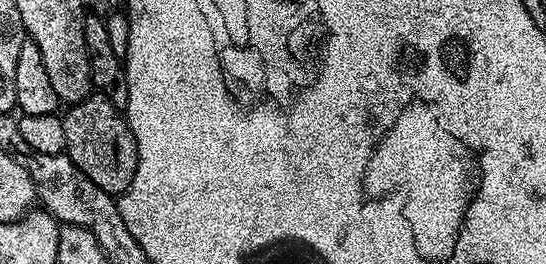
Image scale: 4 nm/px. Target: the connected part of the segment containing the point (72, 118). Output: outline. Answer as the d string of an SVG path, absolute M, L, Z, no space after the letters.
M94 94L83 102L72 105L66 112L69 113L64 113L63 116L65 121L64 155L69 156L71 162L75 162L75 166L79 166L79 170L83 170L83 174L87 174L87 178L91 178L95 186L99 186L99 190L103 190L108 196L120 197L127 190L127 186L131 186L131 178L135 178L137 169L137 143L122 109L116 108L106 96Z

